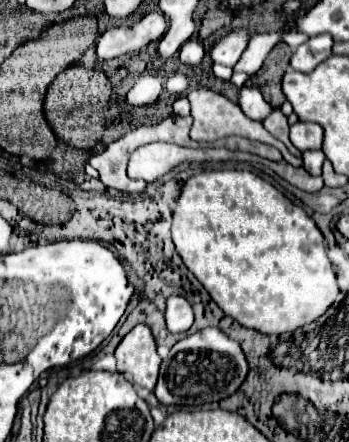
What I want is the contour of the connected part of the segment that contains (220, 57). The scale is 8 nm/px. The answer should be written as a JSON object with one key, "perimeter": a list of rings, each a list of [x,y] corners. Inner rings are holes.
{"perimeter":[[[233,28],[213,42],[209,56],[217,64],[235,66],[243,54],[243,50],[247,48],[247,42],[249,42],[249,30],[247,28]]]}

